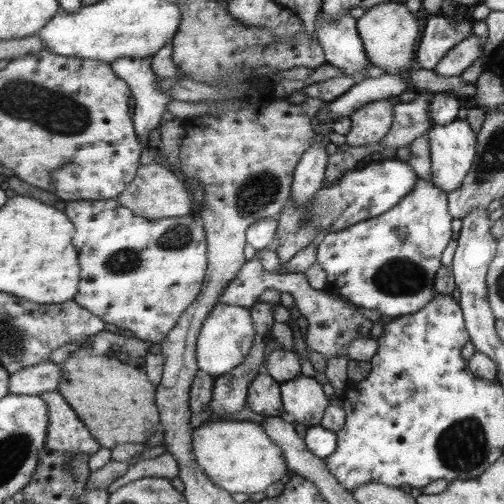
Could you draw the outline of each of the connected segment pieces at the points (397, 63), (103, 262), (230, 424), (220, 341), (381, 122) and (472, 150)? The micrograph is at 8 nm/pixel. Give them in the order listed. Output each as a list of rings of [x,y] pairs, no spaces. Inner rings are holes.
[[[388,1],[370,7],[358,18],[358,31],[366,46],[367,56],[376,66],[390,74],[402,74],[414,69],[414,58],[420,42],[418,18],[398,2]]]
[[[118,199],[66,201],[62,206],[75,228],[72,245],[78,251],[81,268],[79,294],[74,300],[101,317],[109,328],[130,330],[140,340],[162,343],[196,300],[204,282],[207,238],[201,219],[190,214],[148,220],[121,205]]]
[[[215,420],[201,425],[192,435],[196,462],[210,479],[229,493],[256,494],[286,474],[283,449],[267,435],[261,423],[255,421]]]
[[[215,304],[211,308],[211,314],[207,316],[203,323],[202,330],[198,338],[198,365],[199,370],[212,377],[226,375],[227,372],[234,371],[245,362],[247,356],[254,346],[256,332],[254,317],[251,309],[232,304]]]
[[[390,99],[369,102],[350,117],[351,130],[346,134],[350,147],[374,147],[391,131],[392,102]]]
[[[456,119],[455,122],[444,124],[444,126],[433,126],[427,131],[429,137],[429,150],[431,152],[430,172],[432,182],[439,186],[444,192],[455,191],[462,186],[475,162],[474,156],[478,154],[476,147],[476,132],[467,120]]]

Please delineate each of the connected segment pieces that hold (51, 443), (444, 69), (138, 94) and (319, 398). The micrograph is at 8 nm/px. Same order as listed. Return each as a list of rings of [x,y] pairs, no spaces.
[[[58,391],[44,392],[41,399],[46,401],[50,412],[50,426],[47,430],[46,446],[60,452],[79,452],[90,457],[101,448],[88,428],[82,424],[78,413],[67,404],[67,399]]]
[[[472,34],[468,39],[452,47],[439,64],[433,68],[438,76],[461,76],[461,74],[482,54],[482,45],[476,35]]]
[[[147,56],[146,58],[123,58],[116,59],[111,63],[111,67],[114,69],[116,76],[119,76],[122,80],[128,83],[128,86],[132,89],[132,96],[136,100],[135,111],[135,130],[136,134],[139,134],[140,143],[144,147],[148,147],[148,136],[155,129],[159,129],[162,124],[163,114],[168,110],[168,104],[172,102],[172,97],[163,92],[163,89],[159,88],[160,77],[152,71],[150,67],[153,56]]]
[[[301,375],[282,384],[282,401],[285,416],[292,422],[313,427],[321,424],[326,407],[332,398],[324,393],[322,384],[315,378]]]

